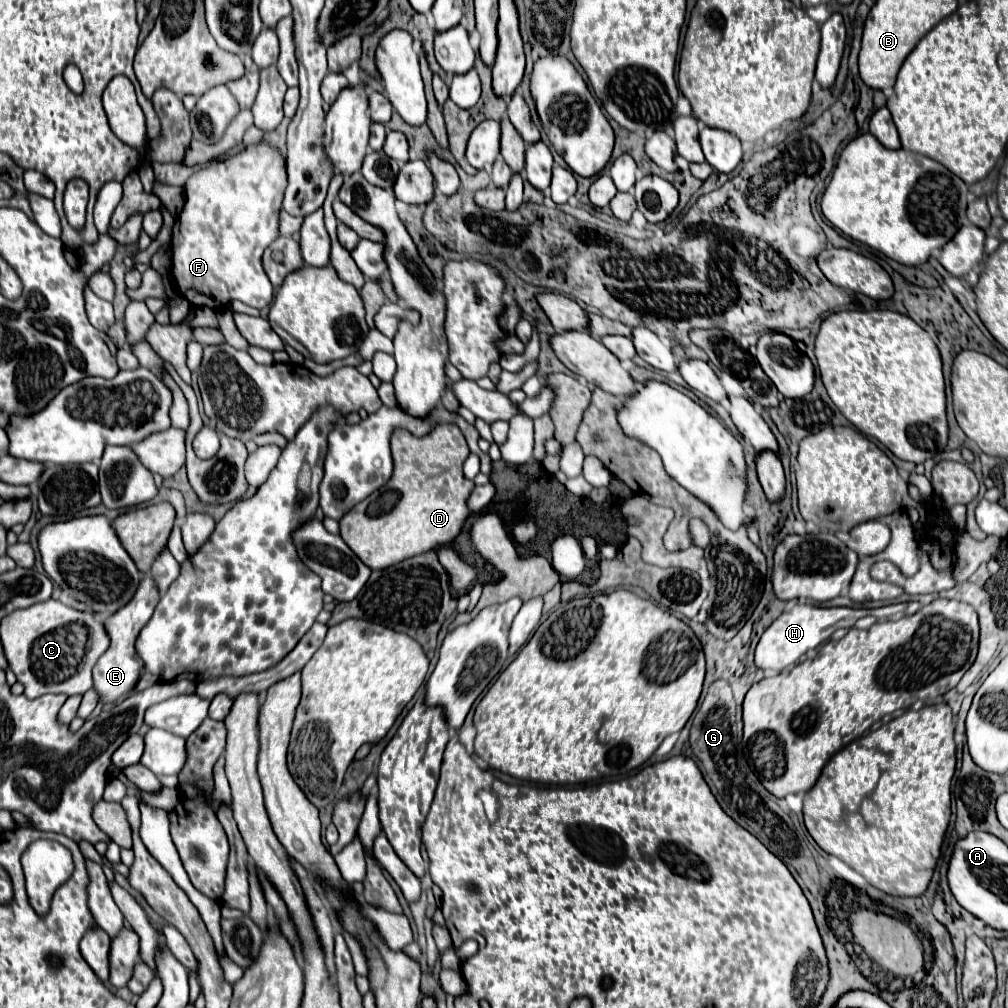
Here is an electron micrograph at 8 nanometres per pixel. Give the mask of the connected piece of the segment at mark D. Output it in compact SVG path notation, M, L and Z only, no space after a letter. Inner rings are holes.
M438 424L434 432L424 438L416 438L406 430L394 430L390 448L394 460L394 472L390 480L382 488L372 492L366 500L356 504L356 508L352 508L340 520L340 536L352 548L352 552L372 570L382 570L398 564L400 560L424 554L444 544L452 544L470 516L468 498L474 490L474 482L462 474L462 464L468 458L470 450L458 426Z

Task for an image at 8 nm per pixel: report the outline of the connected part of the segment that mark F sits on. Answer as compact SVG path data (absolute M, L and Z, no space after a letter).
M260 140L258 144L250 144L246 146L244 152L224 162L210 164L188 178L184 186L186 202L172 228L170 276L174 278L178 294L184 296L194 308L206 306L218 312L224 308L224 304L230 304L234 300L240 300L258 310L270 306L274 298L274 288L264 272L262 254L280 234L278 224L280 224L280 210L282 210L286 186L288 186L286 160L280 154L280 150L266 140Z

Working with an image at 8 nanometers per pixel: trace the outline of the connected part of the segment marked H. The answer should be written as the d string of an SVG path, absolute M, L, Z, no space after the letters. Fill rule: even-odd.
M796 604L790 612L780 614L762 634L758 646L756 646L756 666L762 670L782 670L790 664L796 664L802 654L808 650L820 646L824 640L828 640L838 628L852 628L854 622L866 614L872 614L876 618L890 618L896 612L890 610L892 606L876 608L876 610L854 610L854 608L820 608L820 606L810 606L810 604Z

